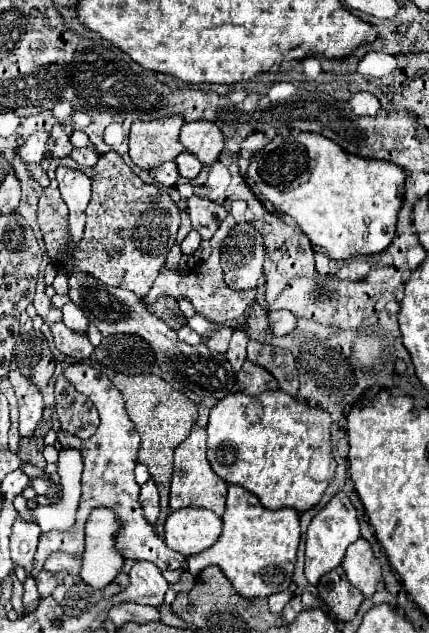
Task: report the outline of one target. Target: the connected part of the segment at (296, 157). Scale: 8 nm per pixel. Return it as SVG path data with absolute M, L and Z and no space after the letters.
M299 133L291 135L289 139L277 135L251 157L247 177L253 185L259 187L261 199L269 201L277 211L297 223L297 227L309 237L313 251L323 253L331 259L381 253L389 247L395 235L397 213L403 201L405 171L389 161L351 155L319 133Z

